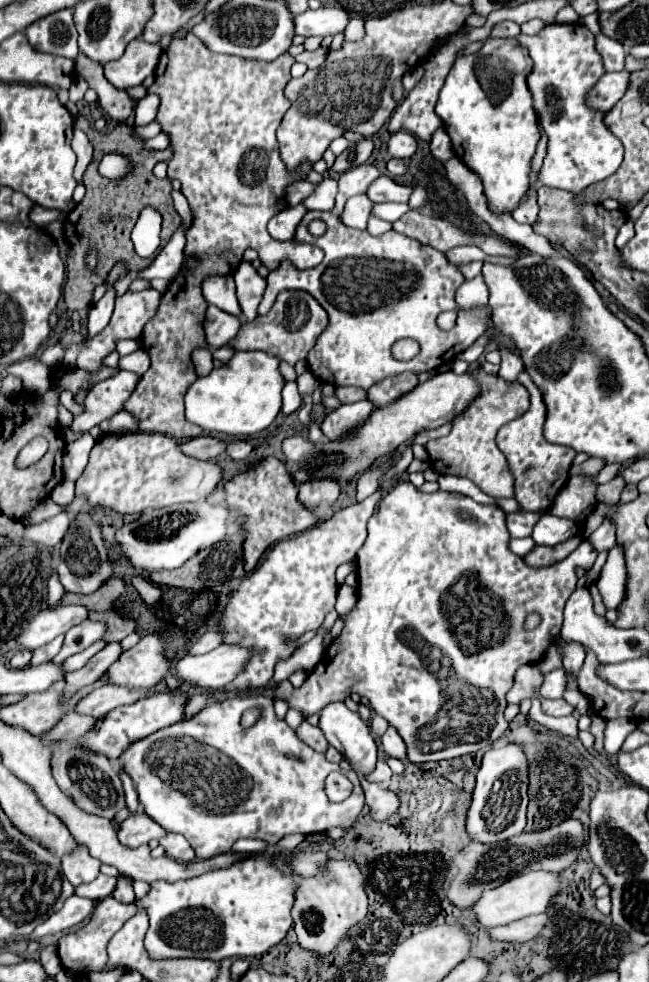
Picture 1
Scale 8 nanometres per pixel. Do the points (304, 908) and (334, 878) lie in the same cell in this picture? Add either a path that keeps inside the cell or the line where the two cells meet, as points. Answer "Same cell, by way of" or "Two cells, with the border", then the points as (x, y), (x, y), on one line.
Same cell, by way of (319, 889)

